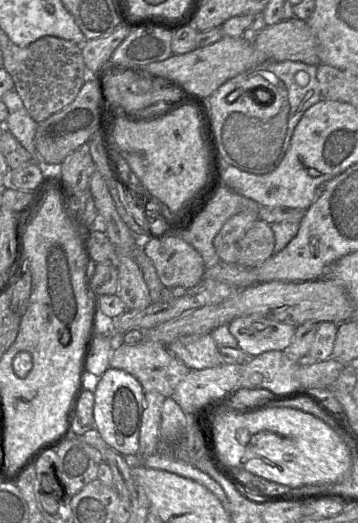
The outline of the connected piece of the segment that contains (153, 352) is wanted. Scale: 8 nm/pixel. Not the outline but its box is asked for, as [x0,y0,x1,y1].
[109,340,191,397]

